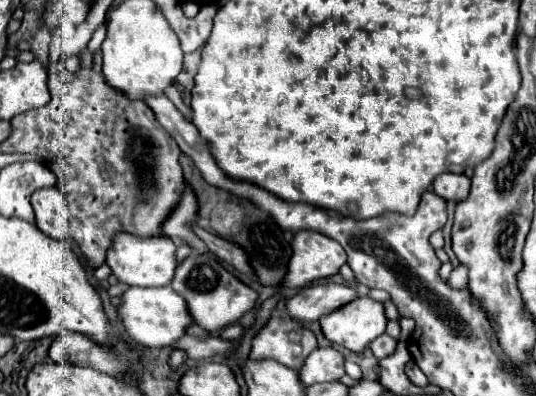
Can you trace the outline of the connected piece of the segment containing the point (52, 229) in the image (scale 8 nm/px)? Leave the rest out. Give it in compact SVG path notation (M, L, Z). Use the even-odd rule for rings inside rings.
M39 188L31 196L31 204L39 214L39 230L57 240L69 240L69 204L59 188Z

